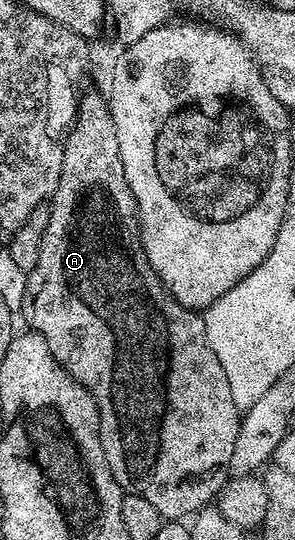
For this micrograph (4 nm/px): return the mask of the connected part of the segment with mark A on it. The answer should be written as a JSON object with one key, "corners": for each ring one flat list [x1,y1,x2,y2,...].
{"corners":[[96,91,83,94,80,107,76,110,76,122,64,140,64,156,62,157,62,173,58,181,56,194,50,200,51,213,49,225,45,227,42,238,42,249,38,263,32,271,27,272,28,284,25,287,24,308,22,317,31,330,38,332,50,345,50,353,94,397,96,408,100,414,100,436,102,449,106,453,106,461,110,465,110,473,114,473,114,481,127,494,144,497,158,509,158,513,168,521,184,521,205,510,208,503,217,498,220,488,226,482,226,468,234,453,234,441,238,441,238,429,242,418,241,408,237,407,230,393,230,381,226,381,226,369,222,369,222,361,214,357,214,349,206,341,206,325,203,314,183,307,177,299,164,288,164,282,158,277,156,270,144,252,144,241,140,235,140,214,136,212,134,193,130,193,130,185,126,181,126,173,122,169,122,153,118,153,118,129,114,129,114,117,108,108,107,98]]}

